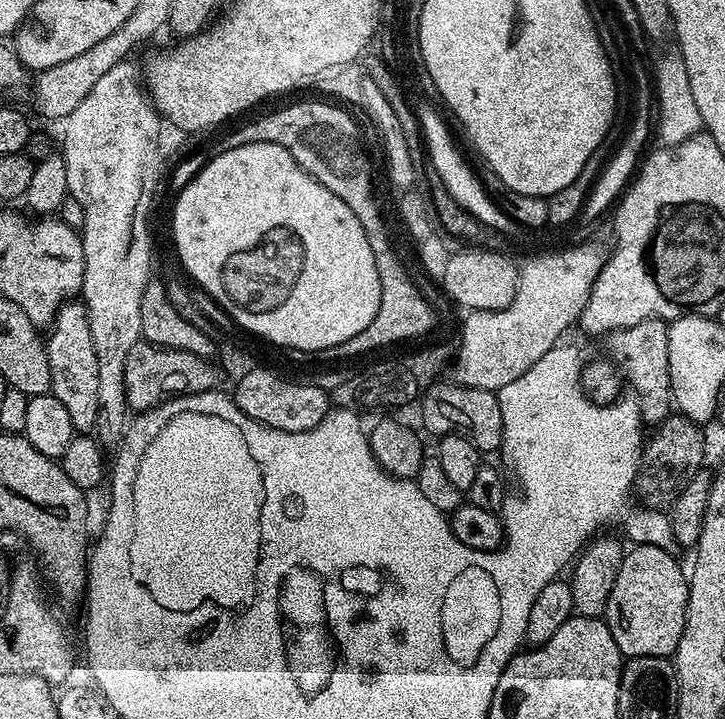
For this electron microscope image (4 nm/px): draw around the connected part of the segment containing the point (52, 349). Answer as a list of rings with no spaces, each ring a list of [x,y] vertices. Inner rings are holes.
[[[65,302],[56,311],[50,331],[52,333],[46,336],[46,347],[50,362],[51,395],[56,396],[62,406],[66,406],[66,414],[70,414],[73,429],[80,434],[87,433],[97,427],[96,415],[100,409],[98,354],[94,354],[94,338],[90,334],[88,309],[80,302]]]

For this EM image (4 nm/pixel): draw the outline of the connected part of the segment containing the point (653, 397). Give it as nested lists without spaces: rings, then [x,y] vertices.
[[[647,320],[611,333],[606,343],[609,358],[616,363],[617,370],[632,383],[633,390],[637,392],[635,395],[639,397],[638,403],[642,409],[643,419],[652,426],[660,424],[669,415],[668,404],[670,408],[673,403],[668,361],[668,324],[663,320]]]

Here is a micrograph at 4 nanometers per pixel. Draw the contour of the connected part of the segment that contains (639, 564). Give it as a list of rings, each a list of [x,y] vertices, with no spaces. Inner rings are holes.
[[[638,544],[625,551],[618,578],[614,578],[614,590],[610,590],[608,608],[603,614],[621,657],[668,658],[675,653],[686,623],[689,577],[674,557],[672,552],[649,544]]]

